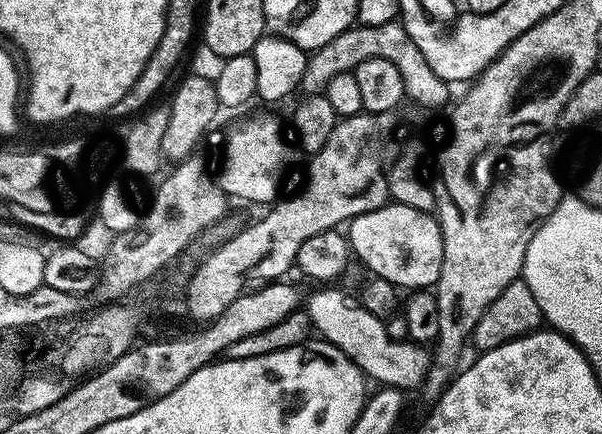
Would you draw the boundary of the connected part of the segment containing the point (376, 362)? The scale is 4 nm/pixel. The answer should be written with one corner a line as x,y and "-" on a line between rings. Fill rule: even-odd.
321,287
318,293
307,297
307,312
314,330
317,329
322,338
334,345
347,359
351,359
365,374
370,382
390,389
408,391
422,384
431,364
431,353
424,344
416,344
406,339
392,341
386,322
382,318
371,315
361,305
356,296
349,293
340,293
337,289

